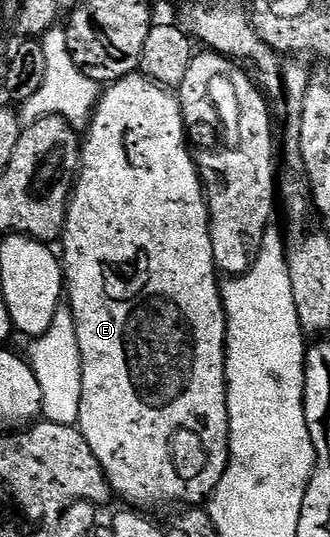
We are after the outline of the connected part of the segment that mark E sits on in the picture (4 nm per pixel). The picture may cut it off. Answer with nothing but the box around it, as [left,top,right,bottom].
[60,75,230,509]

